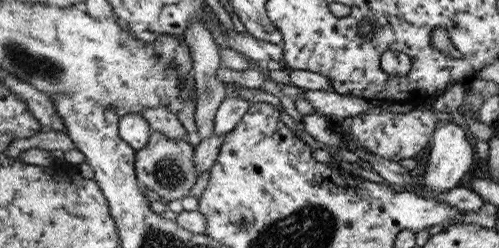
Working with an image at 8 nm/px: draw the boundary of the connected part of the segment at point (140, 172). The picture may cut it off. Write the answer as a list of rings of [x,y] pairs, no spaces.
[[[151,132],[147,144],[134,151],[134,174],[140,187],[156,192],[159,198],[180,200],[195,184],[193,148],[185,140],[169,140],[163,132]]]

